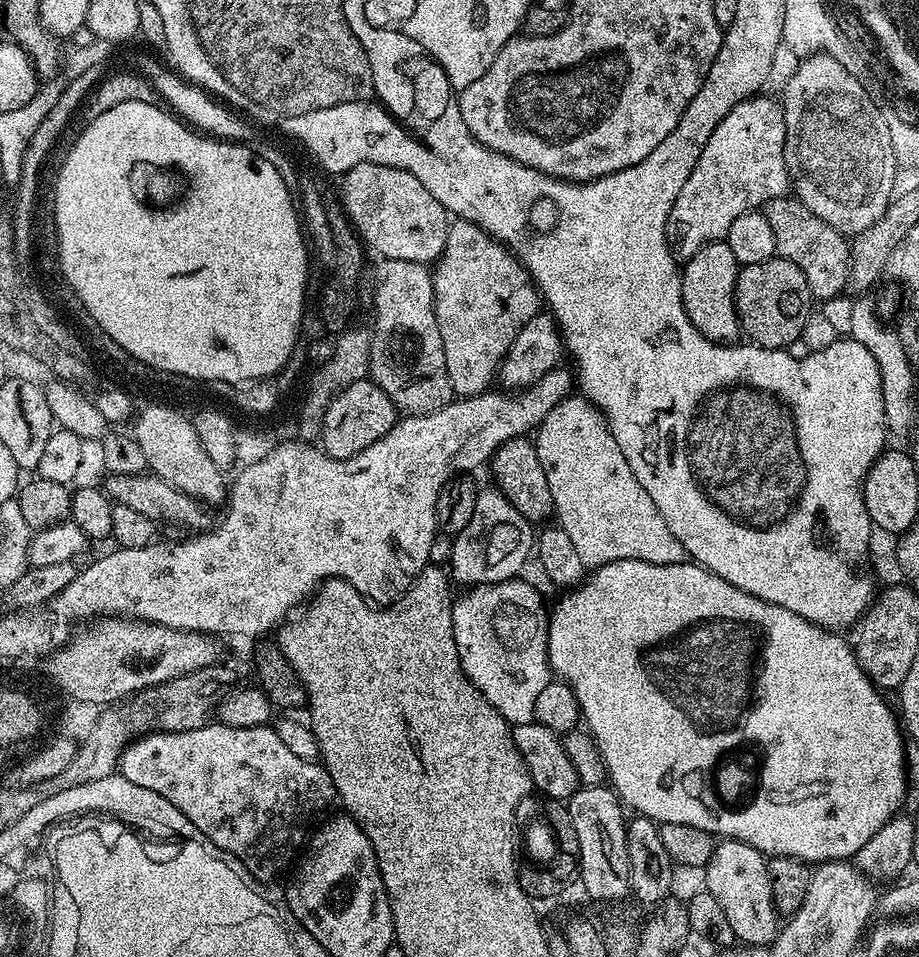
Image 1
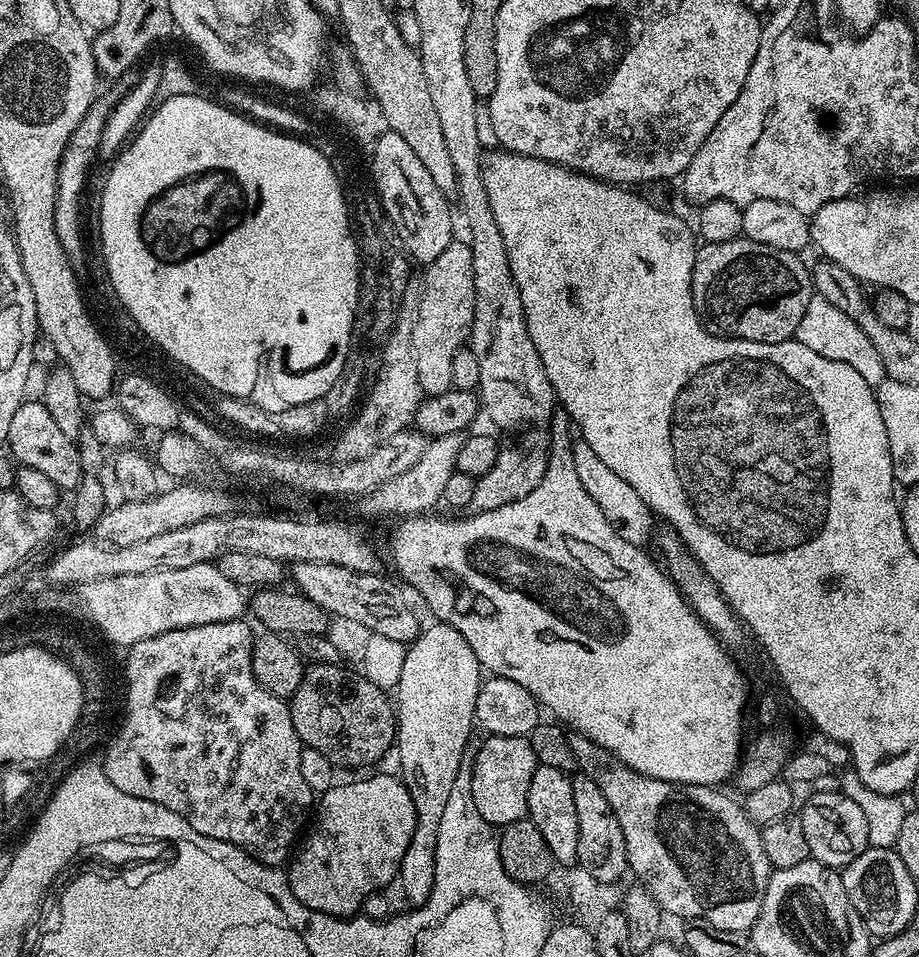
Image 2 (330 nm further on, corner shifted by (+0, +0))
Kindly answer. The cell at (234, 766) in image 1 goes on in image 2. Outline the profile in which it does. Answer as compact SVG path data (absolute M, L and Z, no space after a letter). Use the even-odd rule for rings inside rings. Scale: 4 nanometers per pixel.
M247 619L227 620L217 624L203 624L202 626L190 626L182 630L170 630L166 634L158 634L154 638L146 638L142 642L131 645L127 649L128 661L122 664L122 670L132 682L131 689L126 693L128 700L128 713L124 716L124 725L120 733L108 744L108 753L102 757L102 767L106 778L123 790L125 794L134 794L134 798L146 798L146 802L154 802L158 806L166 806L166 810L174 810L198 834L206 834L206 838L214 838L222 842L230 842L238 846L252 859L280 866L293 855L294 845L301 835L300 823L304 815L309 812L314 804L314 793L310 786L306 786L306 778L302 778L302 754L301 742L294 730L294 722L290 718L288 704L270 690L266 690L257 680L252 677L252 638L254 628Z

